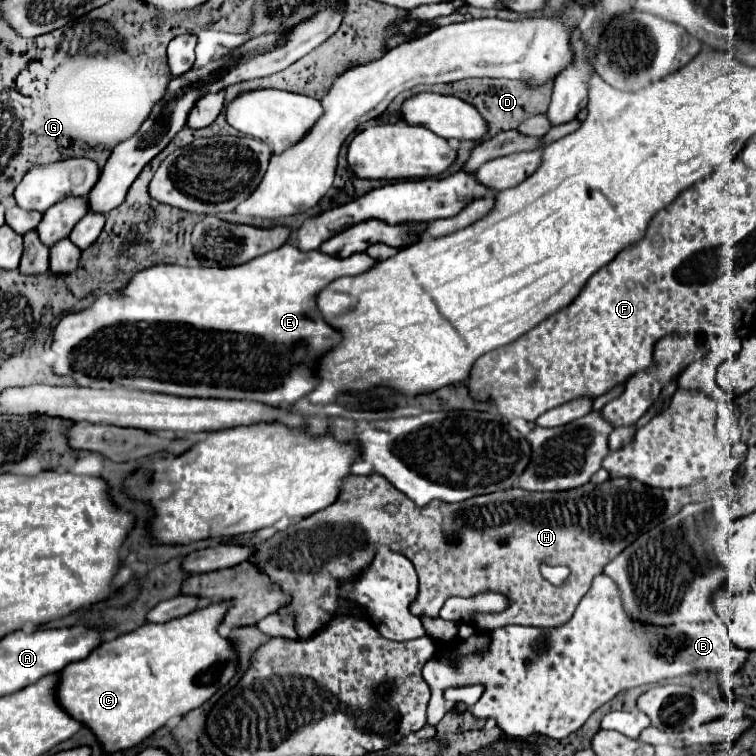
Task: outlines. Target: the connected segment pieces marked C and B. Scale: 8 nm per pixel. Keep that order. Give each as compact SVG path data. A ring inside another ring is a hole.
M211 602L207 608L175 618L171 622L143 624L133 632L117 636L115 640L101 642L101 646L97 646L87 658L71 662L63 668L63 672L59 672L55 690L57 704L67 714L71 714L71 718L93 732L105 754L139 744L167 720L199 708L233 678L237 668L237 654L233 644L217 632L225 612L227 602Z
M605 574L595 576L587 594L581 598L571 620L555 630L543 630L533 626L503 626L491 632L491 646L483 654L471 654L459 658L455 664L449 662L449 648L441 646L437 654L423 666L423 678L431 688L431 700L427 706L427 724L435 726L445 716L445 688L461 688L483 684L483 696L471 706L471 714L479 720L495 720L497 728L509 738L529 738L533 734L547 736L553 740L565 738L571 732L579 730L585 720L601 708L605 702L615 698L619 692L653 684L661 680L679 678L685 674L697 672L723 672L737 674L747 662L747 652L737 648L723 622L705 622L705 624L687 624L679 622L675 626L657 628L657 626L631 626L627 622L627 614L623 614L623 606L619 602L619 588ZM545 634L549 638L549 648L543 654L535 654L535 638Z

